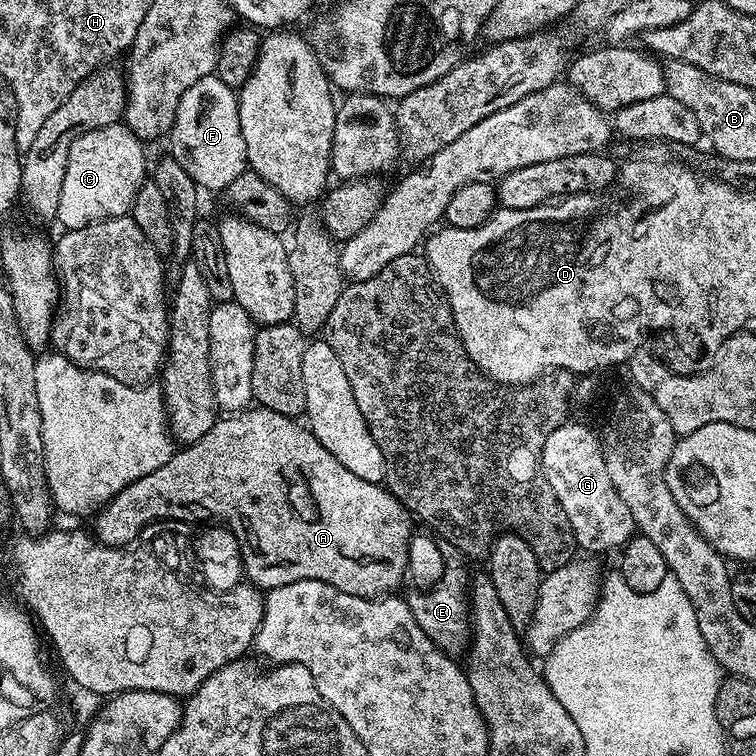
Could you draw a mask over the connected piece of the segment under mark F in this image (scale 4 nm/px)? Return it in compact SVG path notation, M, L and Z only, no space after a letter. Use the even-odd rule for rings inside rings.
M215 74L195 82L178 102L177 116L170 131L170 154L194 178L197 189L226 190L238 174L249 171L246 142L238 118L237 89L226 86Z

